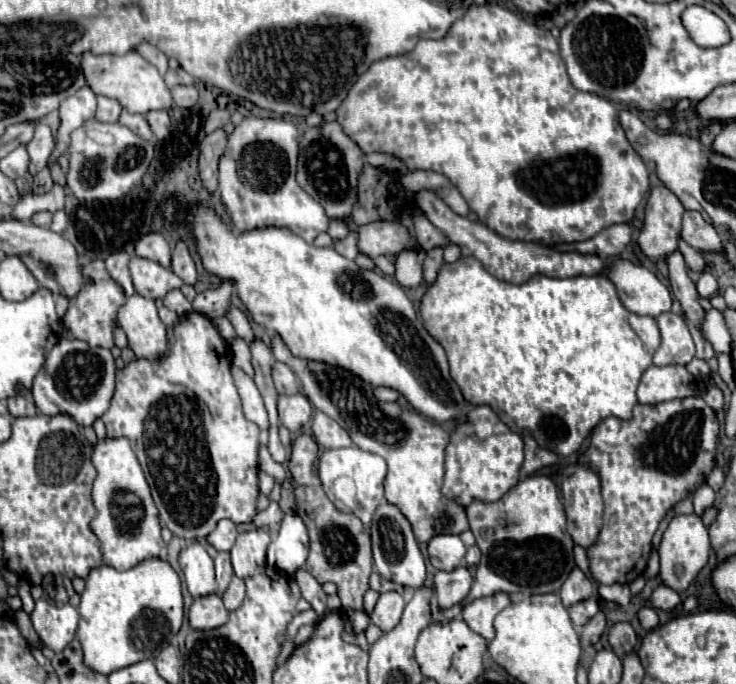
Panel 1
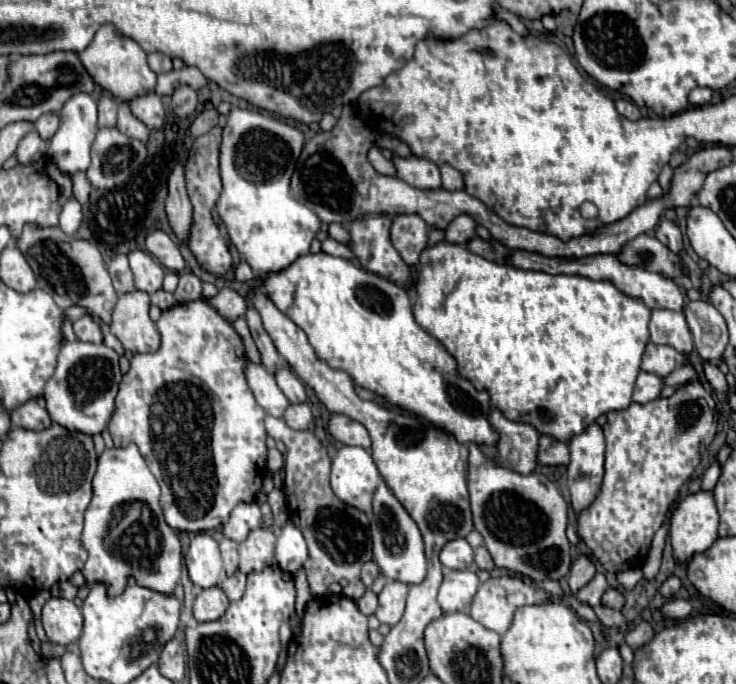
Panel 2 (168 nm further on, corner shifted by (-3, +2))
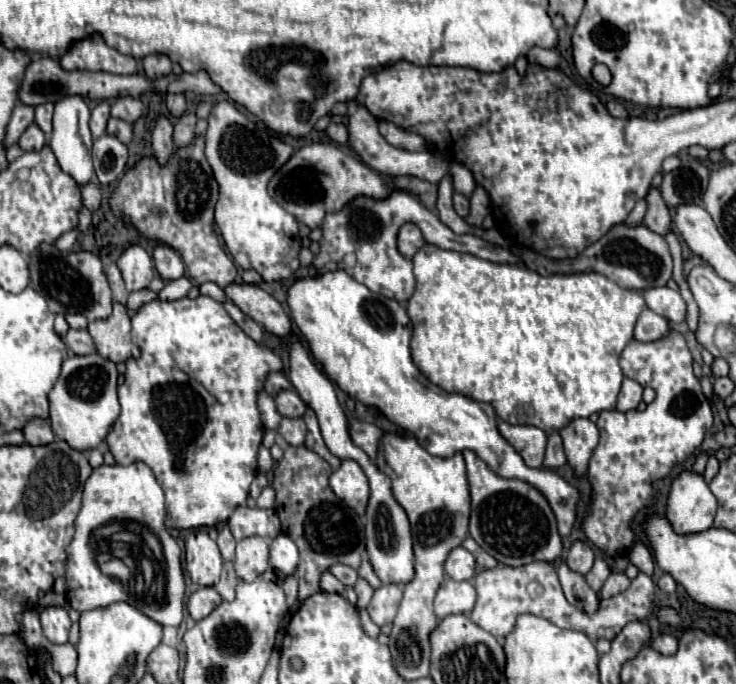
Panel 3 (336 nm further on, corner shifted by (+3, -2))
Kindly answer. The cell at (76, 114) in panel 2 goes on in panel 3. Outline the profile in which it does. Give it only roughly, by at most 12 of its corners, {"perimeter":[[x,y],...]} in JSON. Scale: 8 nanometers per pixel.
{"perimeter":[[55,103],[47,145],[79,185],[93,177],[89,107]]}

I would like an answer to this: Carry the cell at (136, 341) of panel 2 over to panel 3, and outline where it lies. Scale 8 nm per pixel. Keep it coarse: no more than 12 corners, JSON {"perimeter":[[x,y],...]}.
{"perimeter":[[121,303],[91,321],[97,353],[115,363],[137,359],[131,319]]}

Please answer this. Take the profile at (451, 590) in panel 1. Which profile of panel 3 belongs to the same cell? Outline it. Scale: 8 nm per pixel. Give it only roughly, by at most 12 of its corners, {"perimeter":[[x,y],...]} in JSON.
{"perimeter":[[445,579],[435,595],[439,619],[471,613],[471,581]]}

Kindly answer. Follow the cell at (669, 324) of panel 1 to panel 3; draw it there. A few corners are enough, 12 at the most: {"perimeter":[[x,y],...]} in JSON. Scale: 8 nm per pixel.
{"perimeter":[[645,307],[635,339],[659,341],[671,331],[669,321]]}

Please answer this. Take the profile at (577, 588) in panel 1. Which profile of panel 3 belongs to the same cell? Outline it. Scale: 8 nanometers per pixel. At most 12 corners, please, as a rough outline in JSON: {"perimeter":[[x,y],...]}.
{"perimeter":[[573,543],[567,565],[587,575],[595,555],[587,543]]}

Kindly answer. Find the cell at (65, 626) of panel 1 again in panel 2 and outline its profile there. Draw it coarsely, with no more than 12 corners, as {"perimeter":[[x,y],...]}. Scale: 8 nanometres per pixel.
{"perimeter":[[69,599],[43,605],[43,629],[53,643],[81,635],[83,617]]}

